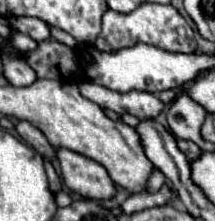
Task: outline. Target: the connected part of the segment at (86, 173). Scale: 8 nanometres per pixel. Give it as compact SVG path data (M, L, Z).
M58 148L56 156L60 162L62 180L70 192L98 202L116 196L116 186L102 164L66 148Z

